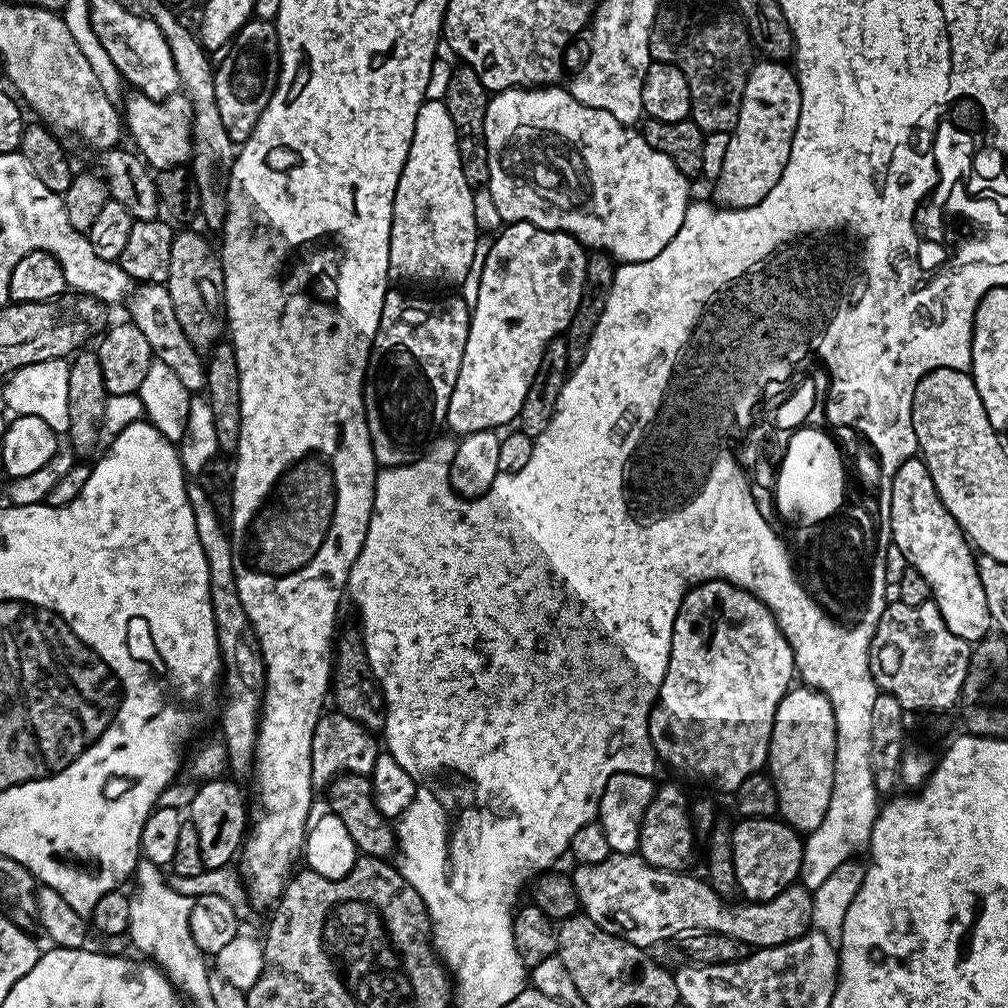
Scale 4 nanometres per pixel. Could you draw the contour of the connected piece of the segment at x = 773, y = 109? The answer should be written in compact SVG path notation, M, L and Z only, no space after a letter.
M767 58L753 63L742 90L742 106L738 110L738 122L730 133L722 174L714 181L717 205L749 208L762 202L762 198L774 190L782 170L786 170L801 110L800 87L795 71L787 63Z

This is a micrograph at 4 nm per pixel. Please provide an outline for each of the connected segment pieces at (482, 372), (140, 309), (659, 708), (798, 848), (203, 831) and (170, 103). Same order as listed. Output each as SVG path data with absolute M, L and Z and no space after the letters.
M518 222L508 224L496 238L488 253L482 256L484 269L476 284L476 305L473 303L470 308L466 350L462 354L458 382L454 382L454 394L450 394L446 428L460 438L475 432L500 430L503 424L511 420L513 423L519 417L522 402L526 402L526 394L534 382L544 352L550 342L572 324L586 282L589 253L570 234Z
M137 283L134 295L127 301L127 308L129 314L132 315L129 316L131 324L138 326L138 330L142 330L146 342L150 342L155 359L170 366L170 369L174 370L175 376L182 381L190 393L203 393L205 391L205 357L202 355L201 349L194 347L190 338L186 338L186 330L182 330L182 326L178 326L178 314L174 314L174 302L170 302L167 287L162 284Z
M706 580L702 584L697 584L688 589L684 594L684 601L682 606L678 610L678 618L674 618L674 634L672 635L672 641L670 642L670 662L666 666L666 678L662 678L662 686L660 687L660 693L656 699L656 705L652 707L652 713L648 719L648 733L650 734L650 742L654 746L657 757L661 761L664 760L677 772L680 776L685 776L688 780L697 780L700 784L709 784L712 788L717 788L720 792L728 792L728 794L735 793L738 786L742 786L742 782L746 782L746 778L750 778L750 774L761 771L767 765L768 751L770 750L770 738L772 737L772 731L774 730L774 714L776 713L776 707L778 702L782 702L782 698L788 689L793 687L794 673L796 671L796 663L794 662L794 654L790 650L790 642L786 642L786 638L780 633L780 627L776 621L776 616L760 601L756 596L751 596L745 588L739 588L734 586L729 580Z
M744 818L739 822L741 824L731 829L730 835L736 887L742 896L744 892L743 899L748 902L769 900L797 883L804 853L801 833L795 832L789 824L785 824L779 818L766 820Z
M229 778L218 780L205 780L199 785L194 800L187 806L187 815L190 814L190 822L194 830L198 830L198 843L202 846L202 862L205 868L226 868L233 863L232 859L237 859L242 845L246 839L246 833L250 828L250 804L244 801L244 792Z
M132 94L126 100L122 104L122 120L144 163L153 170L187 165L192 158L192 104L187 97L177 94L159 101Z

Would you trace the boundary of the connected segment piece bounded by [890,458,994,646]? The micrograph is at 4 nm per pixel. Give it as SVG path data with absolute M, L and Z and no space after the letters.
M923 459L902 462L892 479L890 494L890 530L892 543L905 555L907 567L918 570L932 591L933 602L946 622L950 634L958 634L975 646L993 631L994 625L986 604L986 591L976 568L977 553L955 519L938 498Z

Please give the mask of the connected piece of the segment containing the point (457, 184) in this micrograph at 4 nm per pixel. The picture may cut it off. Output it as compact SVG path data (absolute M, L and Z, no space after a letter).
M425 100L414 122L414 138L410 142L410 154L406 154L406 166L402 166L402 178L398 178L398 190L394 194L392 229L390 230L390 266L388 275L396 280L437 280L440 284L460 284L468 276L472 263L477 263L476 236L478 229L474 218L474 189L462 174L462 158L458 154L458 138L454 130L454 118L443 100Z

